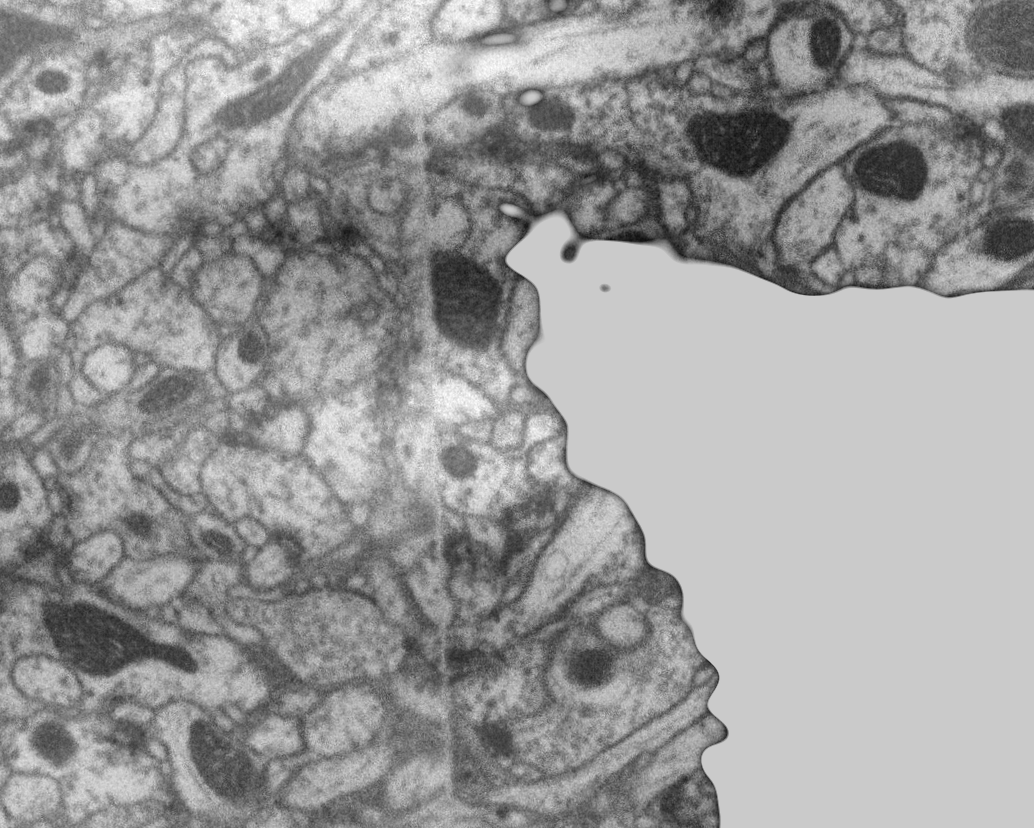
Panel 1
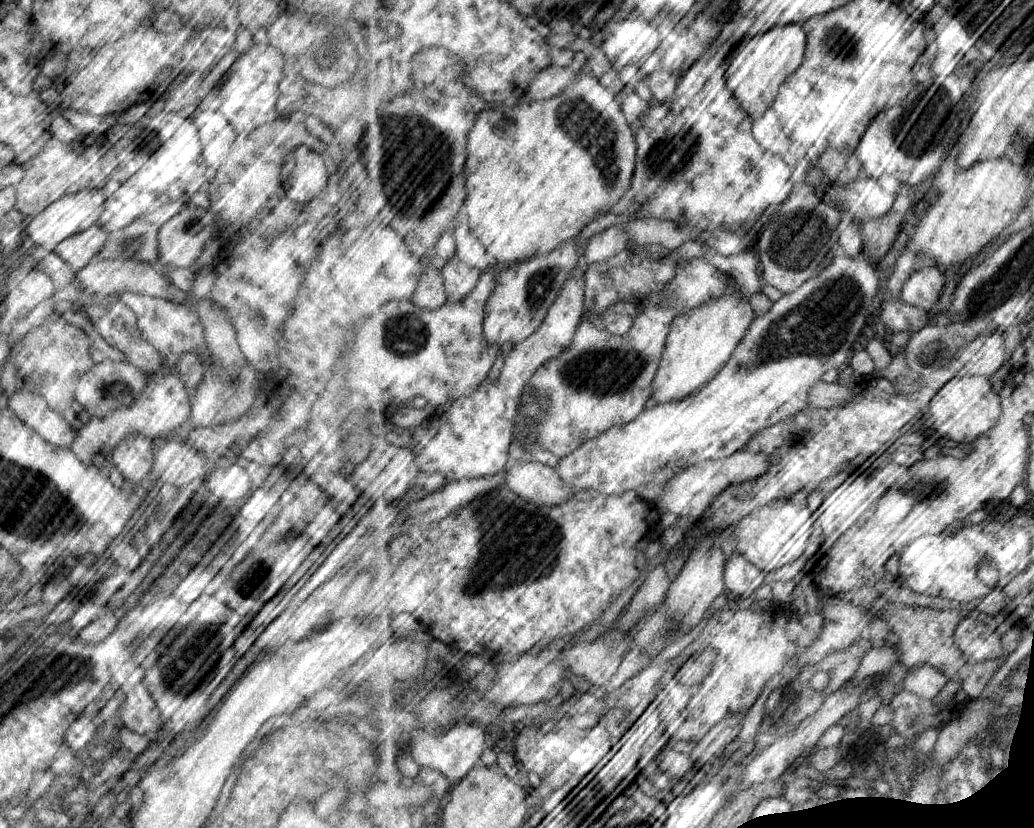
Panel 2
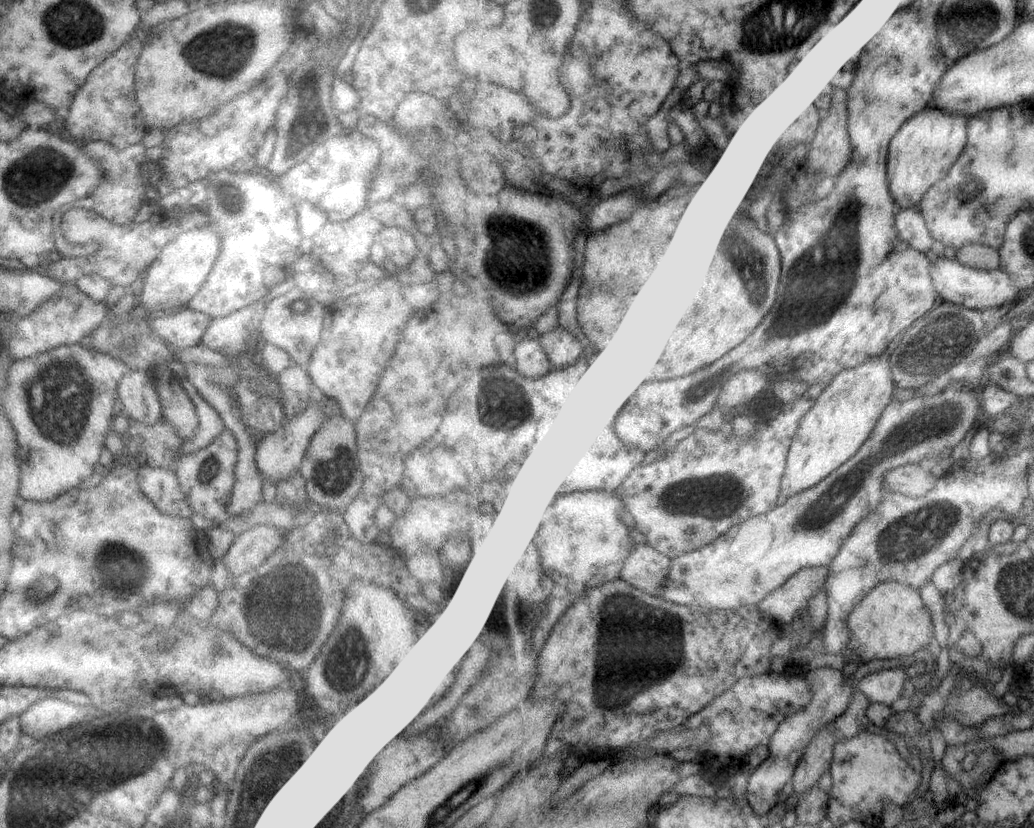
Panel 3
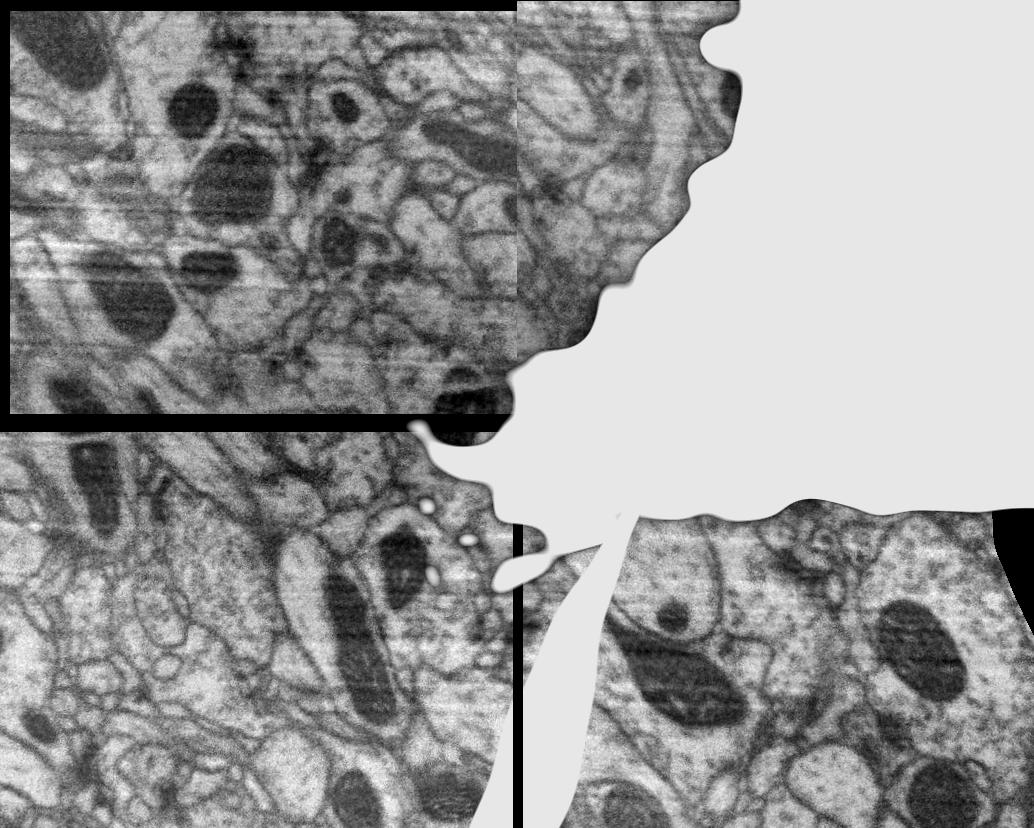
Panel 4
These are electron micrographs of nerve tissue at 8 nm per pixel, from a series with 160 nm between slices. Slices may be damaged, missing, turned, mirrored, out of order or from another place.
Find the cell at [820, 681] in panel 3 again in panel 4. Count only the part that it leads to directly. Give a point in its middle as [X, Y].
[100, 678]

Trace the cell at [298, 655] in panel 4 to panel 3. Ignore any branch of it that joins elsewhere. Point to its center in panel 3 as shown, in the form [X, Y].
[793, 600]

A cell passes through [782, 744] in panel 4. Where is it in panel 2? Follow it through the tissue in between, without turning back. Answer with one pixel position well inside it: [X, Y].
[769, 130]

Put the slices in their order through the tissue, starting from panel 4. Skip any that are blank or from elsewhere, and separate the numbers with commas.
4, 3, 2, 1

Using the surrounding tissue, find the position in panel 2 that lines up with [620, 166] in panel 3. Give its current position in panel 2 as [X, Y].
[505, 65]

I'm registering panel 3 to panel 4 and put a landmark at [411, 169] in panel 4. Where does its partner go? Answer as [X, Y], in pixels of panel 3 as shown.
[260, 412]

